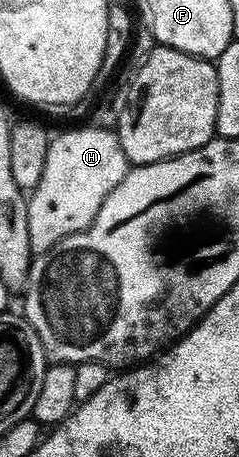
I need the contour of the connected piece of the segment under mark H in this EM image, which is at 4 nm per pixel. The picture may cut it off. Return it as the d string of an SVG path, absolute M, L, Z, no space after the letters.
M86 124L86 126L79 127L78 130L65 130L62 134L54 133L49 139L47 164L43 164L43 177L28 195L25 203L27 236L34 255L45 254L67 236L80 230L86 230L95 220L99 208L103 208L103 200L107 200L107 196L115 192L115 184L123 180L123 176L130 168L129 157L123 152L121 142L112 129Z

